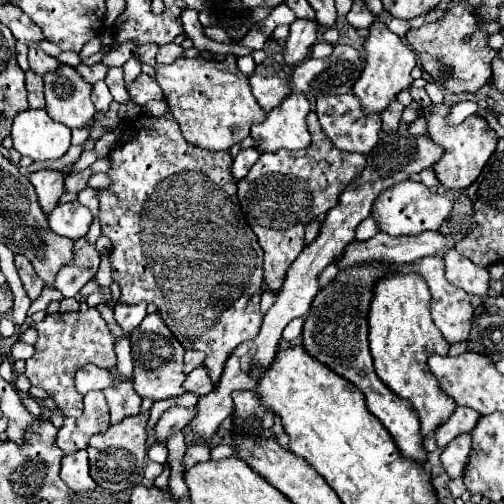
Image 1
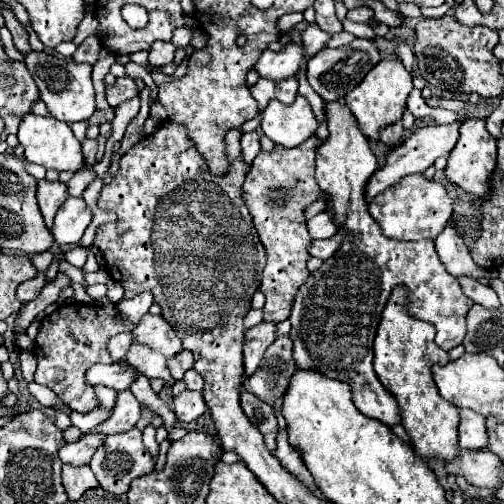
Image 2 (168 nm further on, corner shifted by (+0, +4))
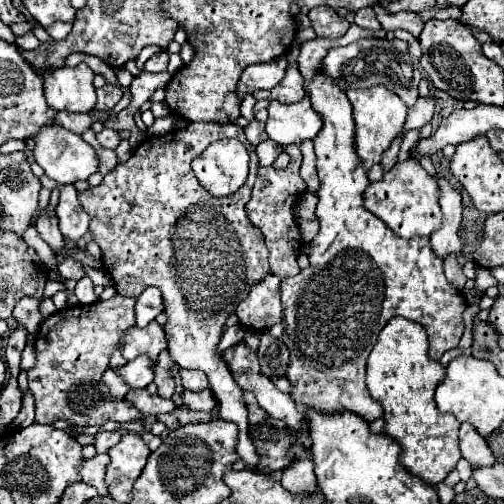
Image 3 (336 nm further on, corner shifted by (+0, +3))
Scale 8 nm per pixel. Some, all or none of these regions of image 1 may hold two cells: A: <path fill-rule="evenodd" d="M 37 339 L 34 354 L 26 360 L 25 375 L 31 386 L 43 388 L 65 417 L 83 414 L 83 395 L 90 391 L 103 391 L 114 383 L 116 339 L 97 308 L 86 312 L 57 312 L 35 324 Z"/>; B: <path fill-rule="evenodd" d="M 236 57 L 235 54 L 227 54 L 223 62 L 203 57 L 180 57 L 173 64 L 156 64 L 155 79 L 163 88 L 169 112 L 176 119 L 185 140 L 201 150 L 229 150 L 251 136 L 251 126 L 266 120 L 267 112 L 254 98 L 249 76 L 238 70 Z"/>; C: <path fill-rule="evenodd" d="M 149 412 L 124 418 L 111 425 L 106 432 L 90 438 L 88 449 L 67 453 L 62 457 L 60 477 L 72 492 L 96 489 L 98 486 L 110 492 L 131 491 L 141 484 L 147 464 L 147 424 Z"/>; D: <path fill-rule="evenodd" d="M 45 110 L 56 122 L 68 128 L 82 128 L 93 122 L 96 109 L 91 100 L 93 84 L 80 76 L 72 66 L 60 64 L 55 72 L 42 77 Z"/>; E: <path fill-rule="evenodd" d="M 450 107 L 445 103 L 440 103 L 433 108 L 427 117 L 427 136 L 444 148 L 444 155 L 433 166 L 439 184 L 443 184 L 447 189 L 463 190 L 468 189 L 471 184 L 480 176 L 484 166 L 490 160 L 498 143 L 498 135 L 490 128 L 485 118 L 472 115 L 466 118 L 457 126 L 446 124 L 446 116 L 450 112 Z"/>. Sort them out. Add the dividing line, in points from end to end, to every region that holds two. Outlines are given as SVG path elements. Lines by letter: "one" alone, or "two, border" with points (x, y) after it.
A: two, border (113, 370), (99, 367), (94, 363), (84, 365), (74, 376), (74, 386), (82, 395)
B: one
C: two, border (87, 449), (89, 475), (98, 485)
D: one
E: one

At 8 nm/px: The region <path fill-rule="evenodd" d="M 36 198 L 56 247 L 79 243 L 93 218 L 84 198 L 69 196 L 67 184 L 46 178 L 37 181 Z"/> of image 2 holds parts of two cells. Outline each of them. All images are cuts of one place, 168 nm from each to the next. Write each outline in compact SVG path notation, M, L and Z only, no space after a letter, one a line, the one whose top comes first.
M46 178L38 180L36 198L46 227L51 229L60 206L69 198L68 186L60 180L54 180L53 182L46 180Z
M69 196L60 206L51 226L56 247L62 249L64 246L79 243L82 234L92 222L92 215L83 197Z

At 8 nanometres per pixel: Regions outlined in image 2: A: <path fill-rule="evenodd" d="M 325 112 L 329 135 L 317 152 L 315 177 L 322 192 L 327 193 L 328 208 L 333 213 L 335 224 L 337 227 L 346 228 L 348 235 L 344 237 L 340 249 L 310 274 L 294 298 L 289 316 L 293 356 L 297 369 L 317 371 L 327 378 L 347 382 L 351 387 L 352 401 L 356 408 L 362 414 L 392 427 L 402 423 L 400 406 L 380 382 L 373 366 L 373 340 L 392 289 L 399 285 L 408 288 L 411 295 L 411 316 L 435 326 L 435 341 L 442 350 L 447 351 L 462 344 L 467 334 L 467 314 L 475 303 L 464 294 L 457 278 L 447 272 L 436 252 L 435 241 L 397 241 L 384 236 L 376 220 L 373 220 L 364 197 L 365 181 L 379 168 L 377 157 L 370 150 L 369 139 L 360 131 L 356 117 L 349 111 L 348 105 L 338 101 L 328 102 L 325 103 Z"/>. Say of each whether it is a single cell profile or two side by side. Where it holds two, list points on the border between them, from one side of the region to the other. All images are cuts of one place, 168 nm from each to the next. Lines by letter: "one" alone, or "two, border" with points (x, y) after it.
A: one

